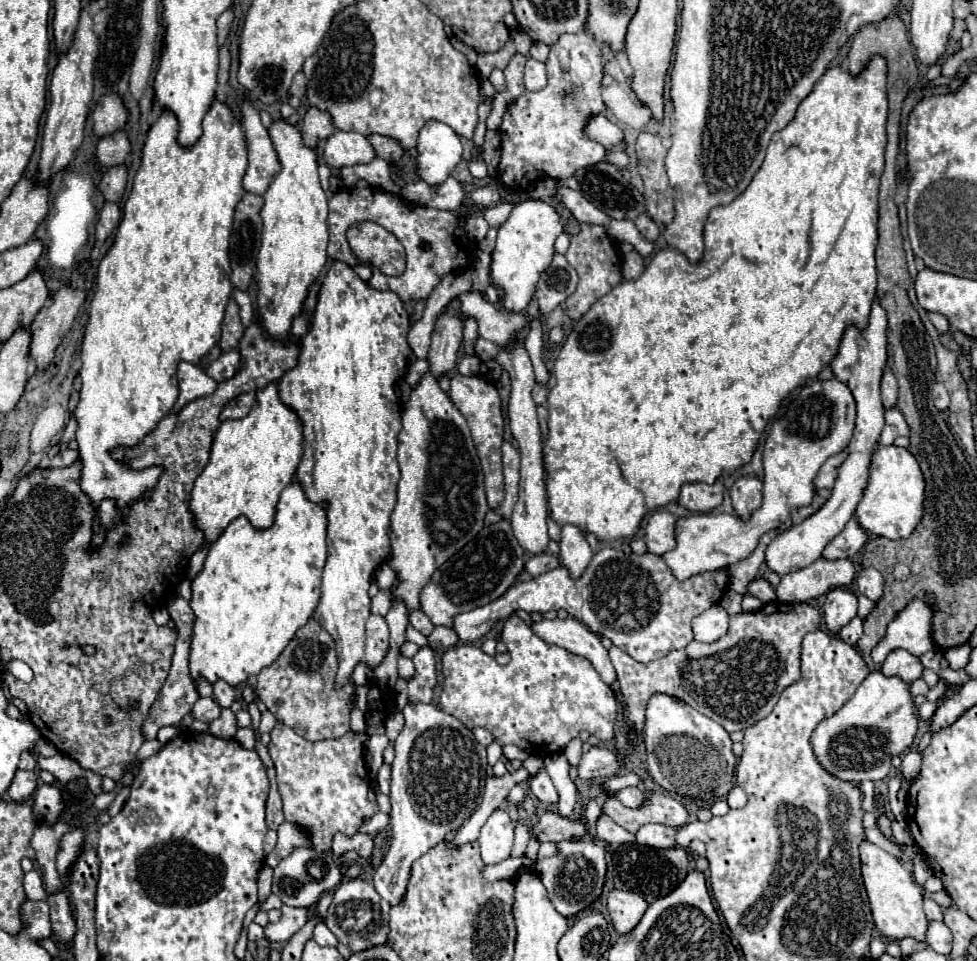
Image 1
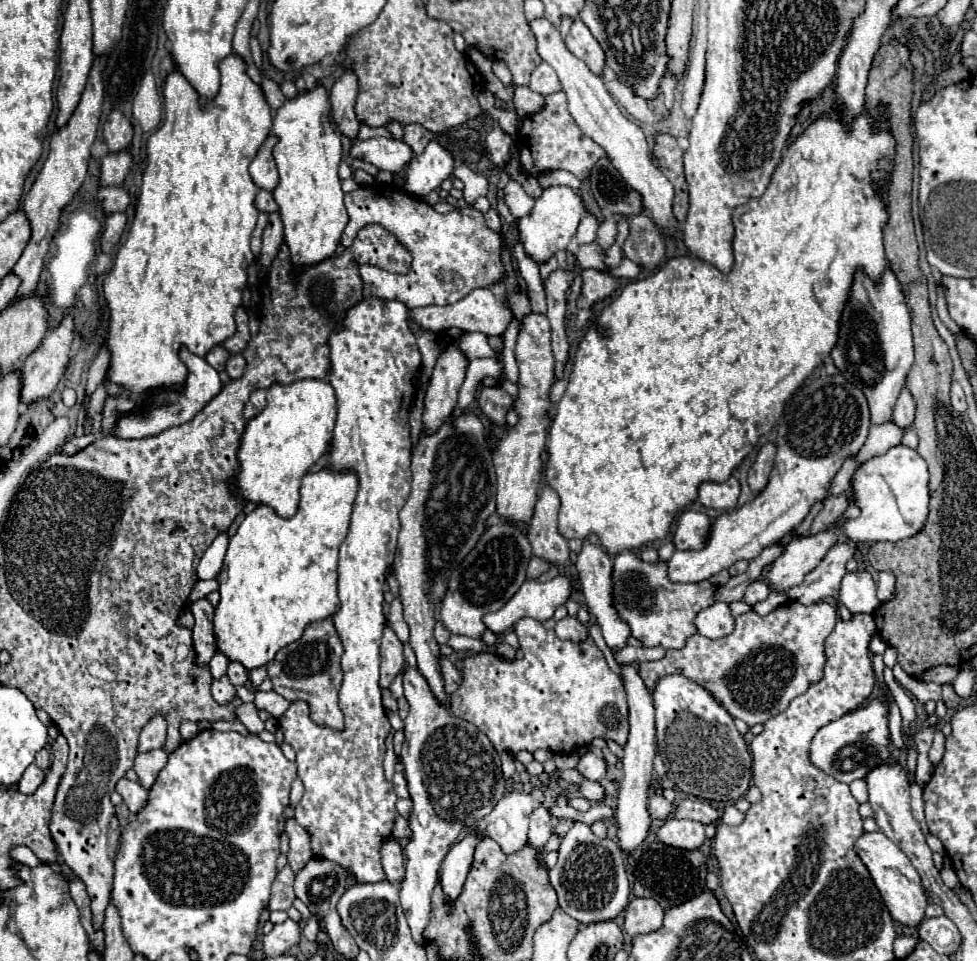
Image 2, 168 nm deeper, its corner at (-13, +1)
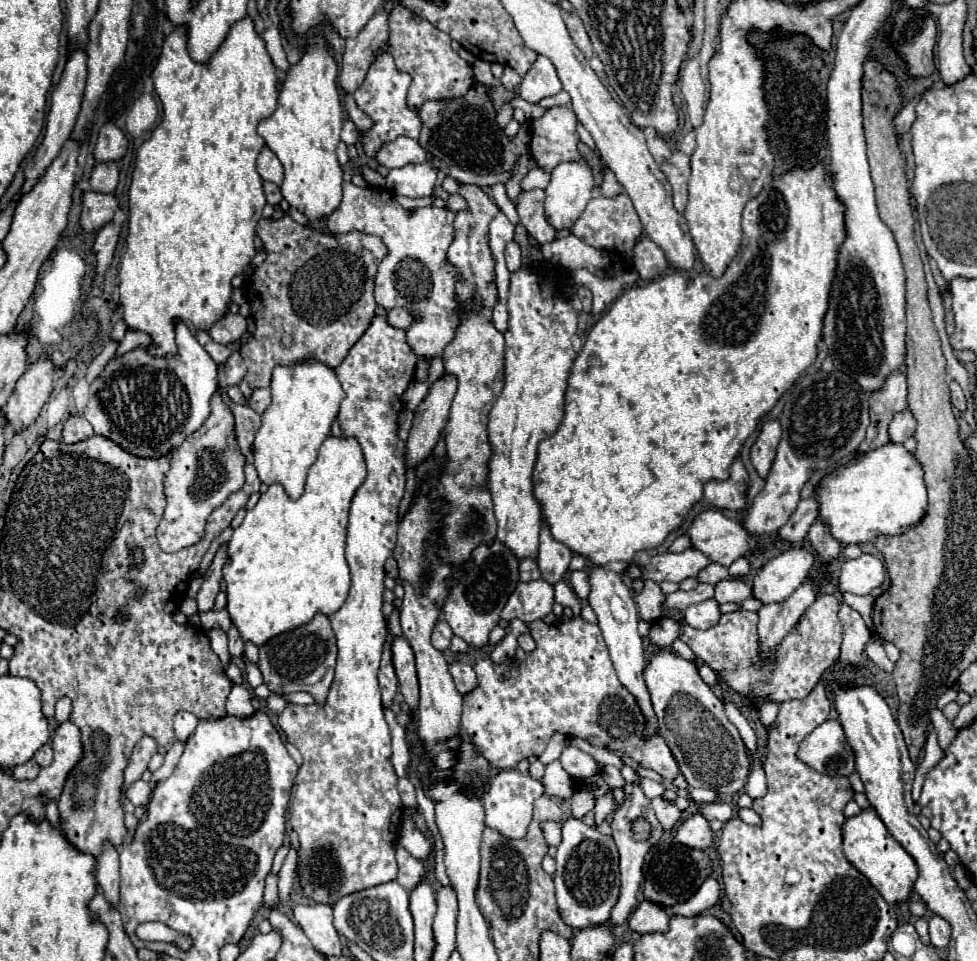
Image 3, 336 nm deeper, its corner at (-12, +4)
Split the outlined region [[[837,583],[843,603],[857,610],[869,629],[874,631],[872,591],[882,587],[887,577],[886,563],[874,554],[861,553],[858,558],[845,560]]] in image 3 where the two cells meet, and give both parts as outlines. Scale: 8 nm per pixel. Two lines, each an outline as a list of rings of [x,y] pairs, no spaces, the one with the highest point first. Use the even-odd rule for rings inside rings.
[[[861,553],[858,558],[845,560],[837,583],[841,593],[863,596],[882,587],[887,577],[886,563],[874,554]]]
[[[842,593],[842,596],[843,603],[851,606],[853,610],[857,610],[857,612],[863,617],[863,620],[865,620],[865,624],[867,624],[867,626],[869,626],[869,629],[873,632],[874,624],[872,620],[872,611],[874,600],[876,599],[873,598],[872,593],[863,596],[857,596],[856,594],[850,593]]]

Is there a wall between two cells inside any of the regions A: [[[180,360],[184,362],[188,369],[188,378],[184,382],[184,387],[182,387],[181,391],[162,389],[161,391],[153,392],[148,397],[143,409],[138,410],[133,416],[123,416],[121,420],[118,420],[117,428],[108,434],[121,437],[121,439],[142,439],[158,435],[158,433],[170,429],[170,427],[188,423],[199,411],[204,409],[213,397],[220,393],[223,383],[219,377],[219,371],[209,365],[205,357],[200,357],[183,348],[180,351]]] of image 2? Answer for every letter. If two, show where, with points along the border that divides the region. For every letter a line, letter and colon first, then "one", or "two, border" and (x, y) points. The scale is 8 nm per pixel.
A: one

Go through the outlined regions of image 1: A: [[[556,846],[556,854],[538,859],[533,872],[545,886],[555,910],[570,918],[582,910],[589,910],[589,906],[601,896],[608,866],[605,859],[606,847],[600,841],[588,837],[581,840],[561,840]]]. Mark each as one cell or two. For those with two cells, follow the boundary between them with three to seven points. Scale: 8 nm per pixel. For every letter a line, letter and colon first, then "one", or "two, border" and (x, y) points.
A: one

